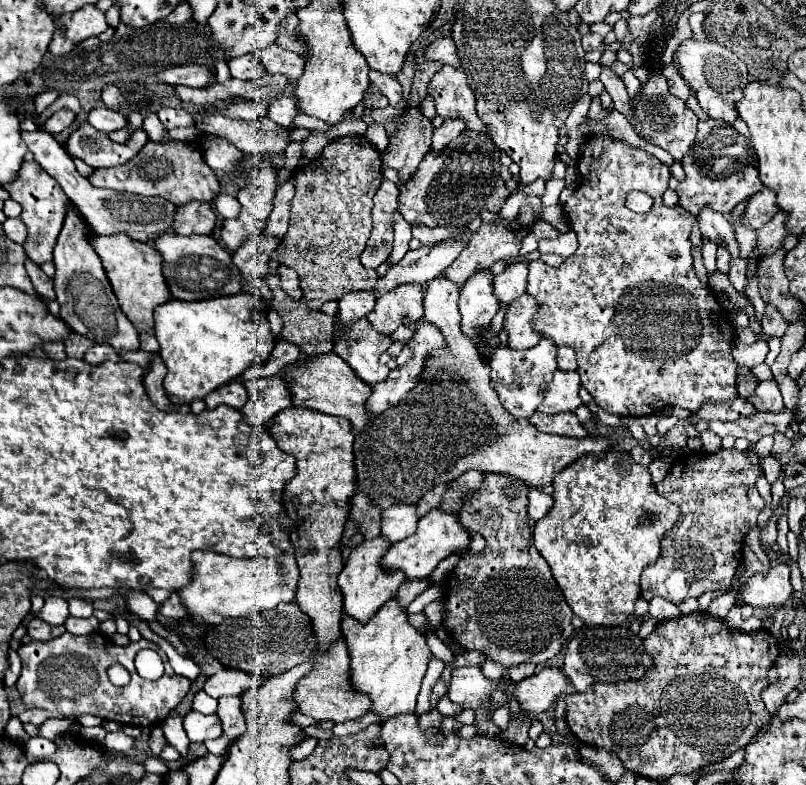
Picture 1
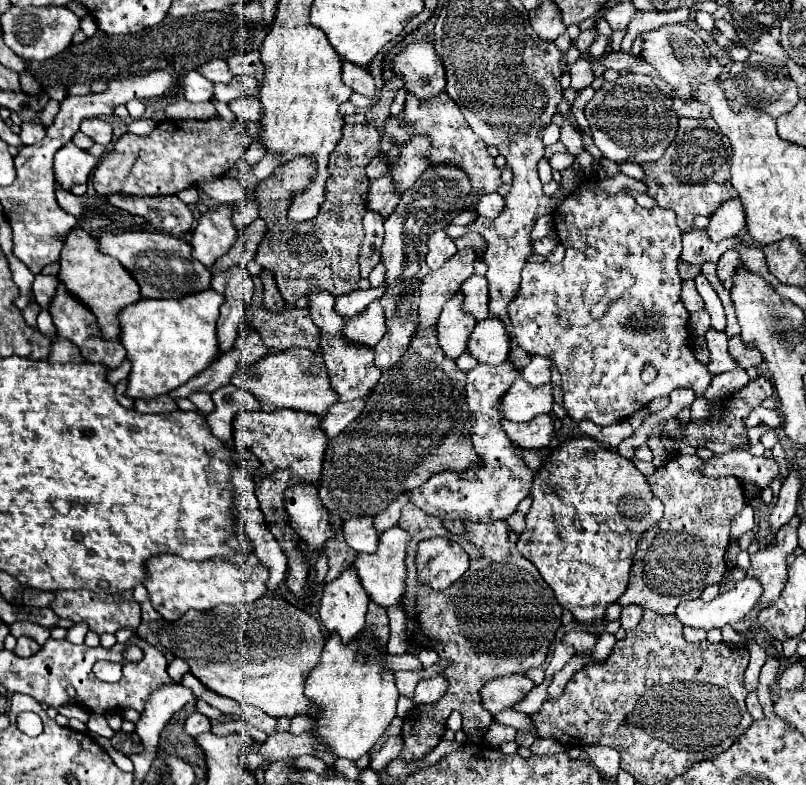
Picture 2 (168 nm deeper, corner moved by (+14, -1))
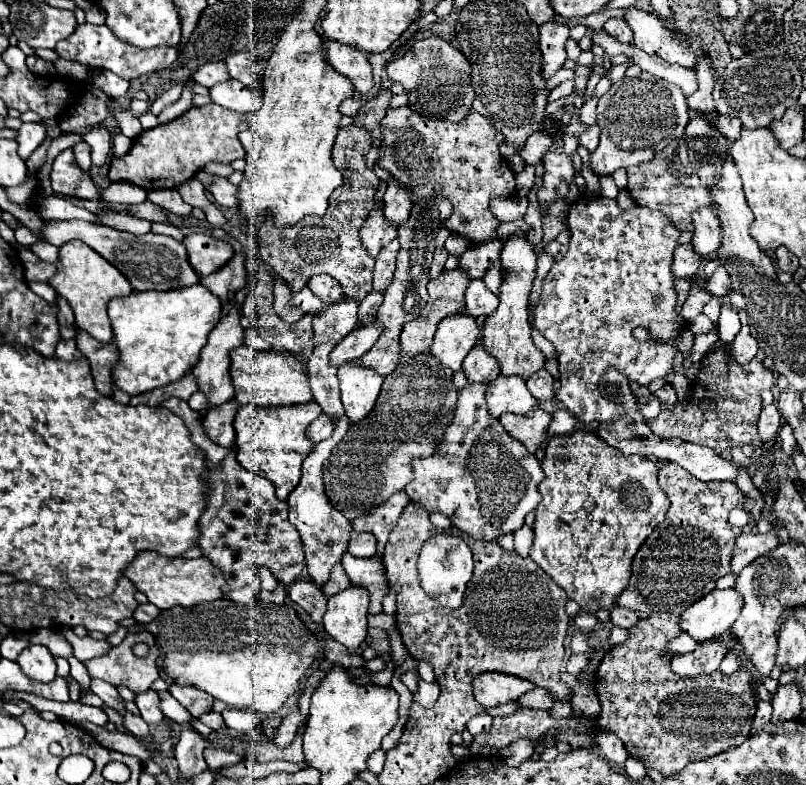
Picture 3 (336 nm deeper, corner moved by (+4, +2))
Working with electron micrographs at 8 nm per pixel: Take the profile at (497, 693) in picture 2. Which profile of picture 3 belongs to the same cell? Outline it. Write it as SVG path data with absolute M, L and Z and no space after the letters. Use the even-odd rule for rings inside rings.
M498 671L480 673L472 681L474 699L482 707L496 707L502 703L516 701L518 697L522 697L522 693L526 693L530 689L534 689L534 685L530 685L530 681L514 677L514 675L498 673Z

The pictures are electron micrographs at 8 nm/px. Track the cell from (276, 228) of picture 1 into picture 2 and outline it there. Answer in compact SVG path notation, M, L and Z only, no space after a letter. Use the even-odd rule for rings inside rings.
M256 218L250 226L246 226L246 230L242 230L232 250L224 258L216 260L214 268L232 268L232 266L248 264L256 256L258 244L262 242L264 236L266 236L266 222L264 218Z

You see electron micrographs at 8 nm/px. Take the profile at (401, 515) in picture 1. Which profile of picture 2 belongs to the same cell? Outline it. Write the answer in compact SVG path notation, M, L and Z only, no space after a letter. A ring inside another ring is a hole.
M364 516L364 518L350 518L344 522L344 536L350 548L354 548L356 552L376 552L378 540L380 540L380 532L374 526L374 518L372 516Z

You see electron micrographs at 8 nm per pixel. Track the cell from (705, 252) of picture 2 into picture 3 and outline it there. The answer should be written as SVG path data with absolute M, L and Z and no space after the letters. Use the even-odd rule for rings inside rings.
M690 243L686 245L680 245L676 251L674 251L674 263L672 263L672 275L674 279L690 279L696 275L698 267L700 267L702 259L690 249Z

